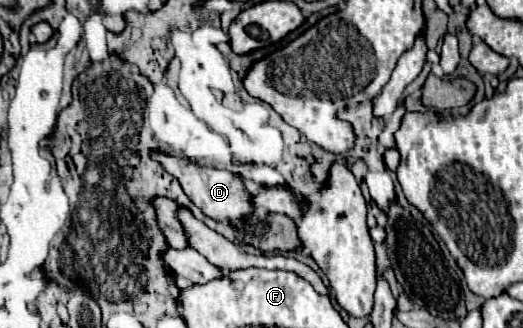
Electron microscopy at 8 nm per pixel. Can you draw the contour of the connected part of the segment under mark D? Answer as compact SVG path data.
M150 151L150 157L156 159L170 175L174 175L180 185L184 187L184 193L198 205L208 217L218 221L242 221L246 215L250 215L250 193L242 185L242 179L236 177L230 171L218 171L210 167L200 167L192 163L186 157L174 157L164 151Z

